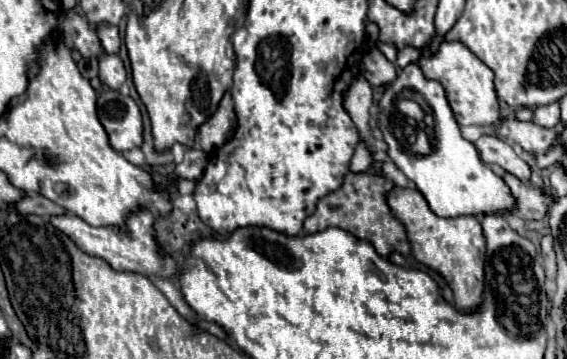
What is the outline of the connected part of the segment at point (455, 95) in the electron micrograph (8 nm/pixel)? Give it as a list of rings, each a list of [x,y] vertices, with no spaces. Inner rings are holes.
[[[445,41],[439,47],[437,55],[431,55],[431,57],[423,57],[421,49],[403,47],[399,51],[399,55],[397,55],[397,65],[405,67],[409,63],[421,63],[419,67],[423,69],[423,73],[427,77],[437,79],[445,87],[449,105],[451,105],[453,115],[455,115],[459,125],[491,127],[491,125],[497,125],[501,121],[499,97],[497,97],[495,87],[493,87],[493,71],[477,55],[473,55],[463,43],[459,43],[459,41]]]

